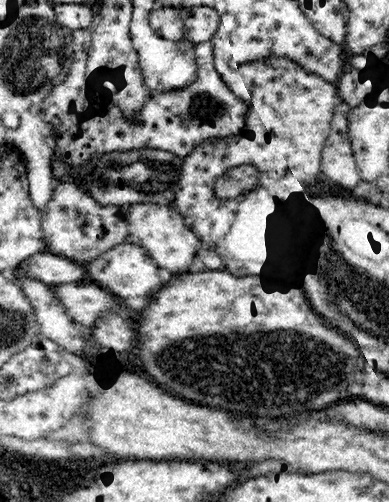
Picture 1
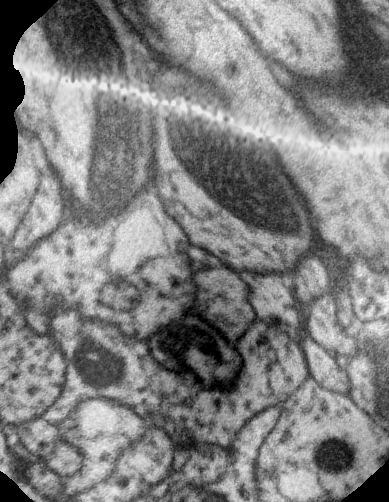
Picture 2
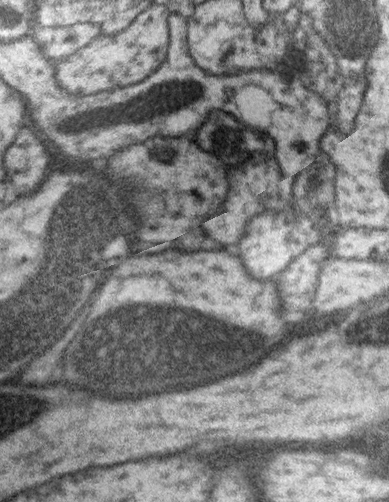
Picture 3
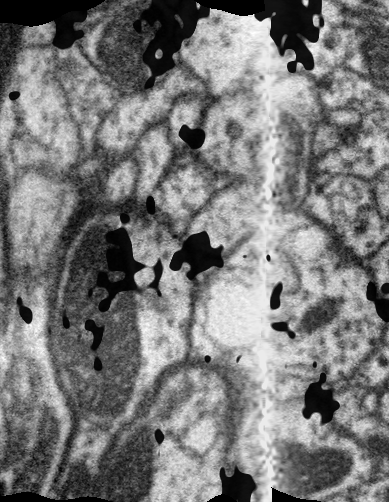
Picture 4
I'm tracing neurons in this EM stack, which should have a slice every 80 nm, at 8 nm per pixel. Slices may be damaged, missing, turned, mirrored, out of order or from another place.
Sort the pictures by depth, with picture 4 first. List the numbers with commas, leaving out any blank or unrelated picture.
4, 1, 2, 3

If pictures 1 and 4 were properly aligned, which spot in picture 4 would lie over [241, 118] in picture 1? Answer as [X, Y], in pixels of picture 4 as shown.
[347, 270]

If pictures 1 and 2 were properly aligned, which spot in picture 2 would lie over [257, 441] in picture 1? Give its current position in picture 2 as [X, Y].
[253, 87]

